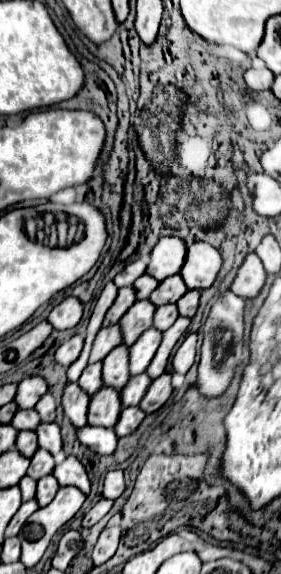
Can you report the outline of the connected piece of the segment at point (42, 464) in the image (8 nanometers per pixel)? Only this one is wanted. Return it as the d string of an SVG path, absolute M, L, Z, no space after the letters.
M39 448L39 450L33 454L33 458L31 458L31 464L29 464L27 474L29 474L33 480L37 480L37 478L41 478L41 476L51 474L51 472L53 472L53 464L55 464L53 456L51 456L49 452L45 452L45 450Z

